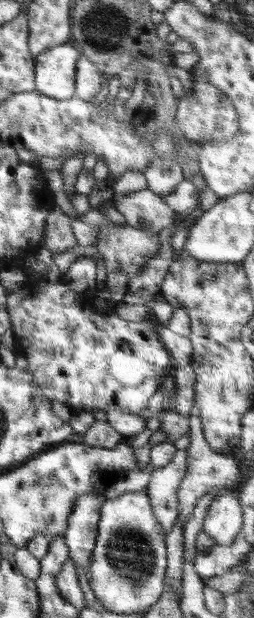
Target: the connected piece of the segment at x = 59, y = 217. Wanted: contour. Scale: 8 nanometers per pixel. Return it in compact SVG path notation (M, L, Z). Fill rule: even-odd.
M55 205L46 218L42 246L52 254L60 254L77 246L78 241L71 230L72 219L63 213L58 205Z

